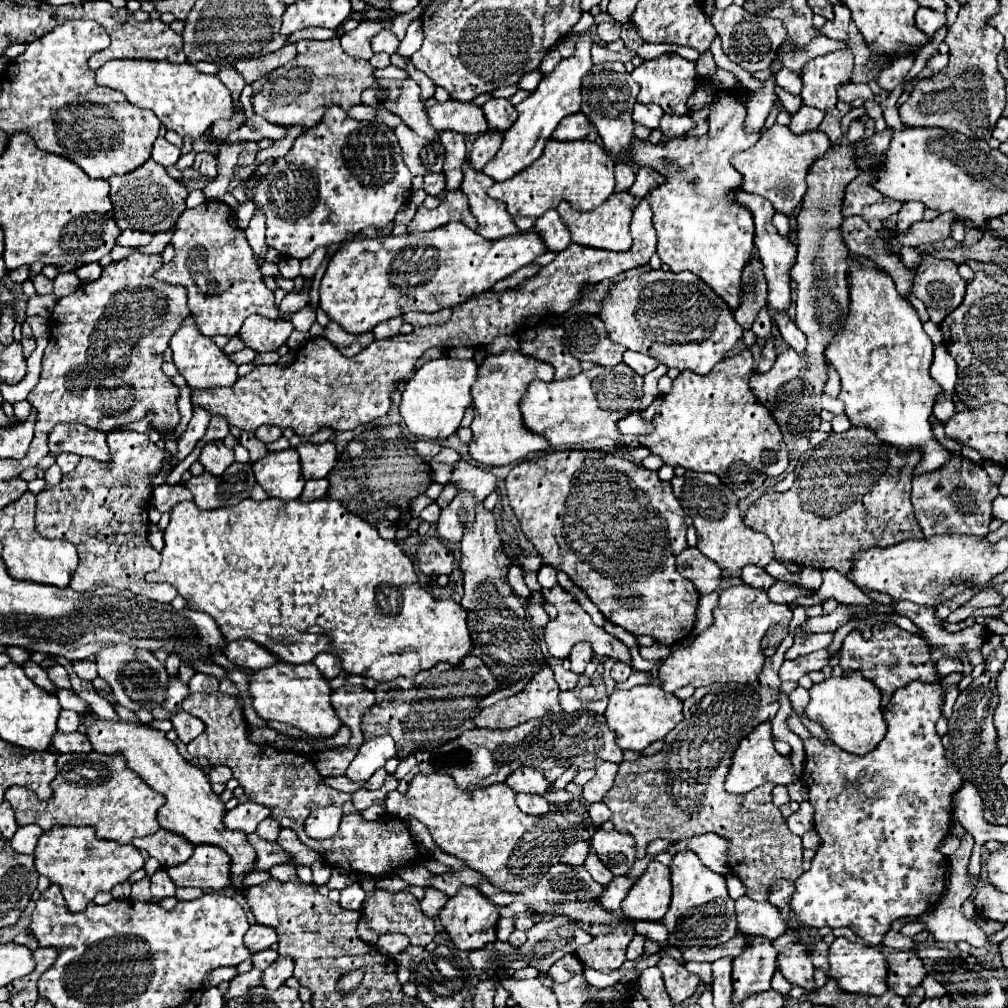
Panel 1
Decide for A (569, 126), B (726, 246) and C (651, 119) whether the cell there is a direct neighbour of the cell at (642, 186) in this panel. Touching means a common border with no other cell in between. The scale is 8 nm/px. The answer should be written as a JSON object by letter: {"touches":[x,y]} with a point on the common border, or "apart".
{"A":"apart","B":{"touches":[658,173]},"C":"apart"}

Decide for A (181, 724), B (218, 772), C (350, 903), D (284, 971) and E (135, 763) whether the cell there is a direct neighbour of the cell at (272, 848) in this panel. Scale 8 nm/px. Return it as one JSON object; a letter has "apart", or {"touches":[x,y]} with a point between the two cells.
{"A":"apart","B":"apart","C":"apart","D":"apart","E":{"touches":[254,849]}}

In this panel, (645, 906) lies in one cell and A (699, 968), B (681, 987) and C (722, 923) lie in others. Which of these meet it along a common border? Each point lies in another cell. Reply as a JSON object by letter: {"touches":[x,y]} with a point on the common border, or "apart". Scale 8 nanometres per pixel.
{"A":"apart","B":"apart","C":{"touches":[671,894]}}

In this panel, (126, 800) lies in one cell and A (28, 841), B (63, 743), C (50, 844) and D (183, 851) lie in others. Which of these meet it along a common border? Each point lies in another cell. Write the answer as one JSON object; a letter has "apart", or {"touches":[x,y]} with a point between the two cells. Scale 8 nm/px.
{"A":{"touches":[32,823]},"B":{"touches":[75,752]},"C":{"touches":[93,830]},"D":{"touches":[145,835]}}

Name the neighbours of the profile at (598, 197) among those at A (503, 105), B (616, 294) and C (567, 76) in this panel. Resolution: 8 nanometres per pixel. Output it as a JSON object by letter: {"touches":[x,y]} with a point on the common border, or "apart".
{"A":"apart","B":"apart","C":{"touches":[528,166]}}

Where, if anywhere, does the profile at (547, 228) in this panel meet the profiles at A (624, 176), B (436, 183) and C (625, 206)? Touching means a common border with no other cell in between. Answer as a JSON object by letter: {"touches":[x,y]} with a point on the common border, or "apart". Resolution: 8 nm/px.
{"A":"apart","B":"apart","C":{"touches":[564,225]}}

